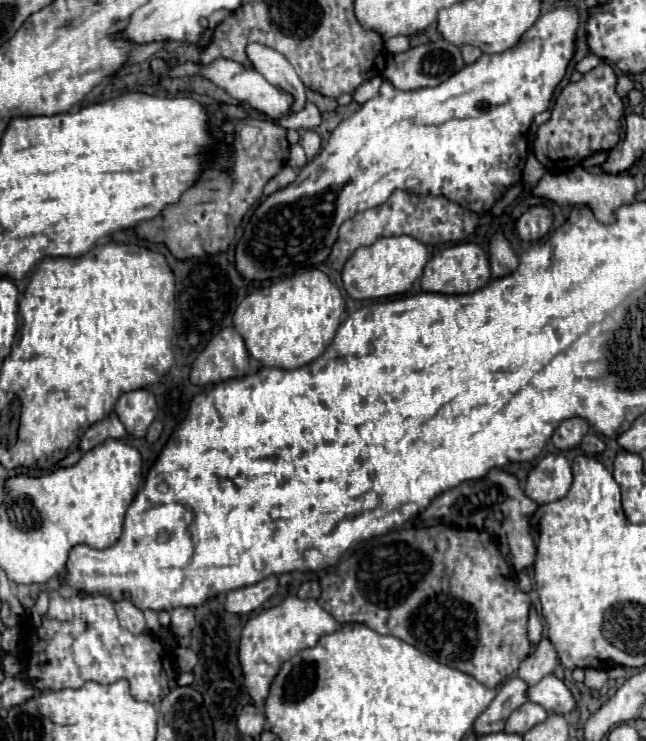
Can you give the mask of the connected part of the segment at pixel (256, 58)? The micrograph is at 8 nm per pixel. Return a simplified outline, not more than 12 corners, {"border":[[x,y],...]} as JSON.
{"border":[[249,44],[253,68],[305,108],[305,86],[283,54]]}

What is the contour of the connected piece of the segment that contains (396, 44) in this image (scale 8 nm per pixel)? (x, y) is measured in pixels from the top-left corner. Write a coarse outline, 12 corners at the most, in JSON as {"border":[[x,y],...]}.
{"border":[[393,36],[385,42],[391,54],[407,52],[409,38]]}

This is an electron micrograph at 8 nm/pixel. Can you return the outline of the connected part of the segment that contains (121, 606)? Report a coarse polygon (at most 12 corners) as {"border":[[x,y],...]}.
{"border":[[129,600],[115,602],[119,624],[141,634],[145,630],[143,612]]}

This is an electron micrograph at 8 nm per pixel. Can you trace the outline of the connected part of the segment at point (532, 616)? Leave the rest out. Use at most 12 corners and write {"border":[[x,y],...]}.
{"border":[[531,604],[529,612],[529,638],[537,644],[541,640],[539,614],[535,604]]}

